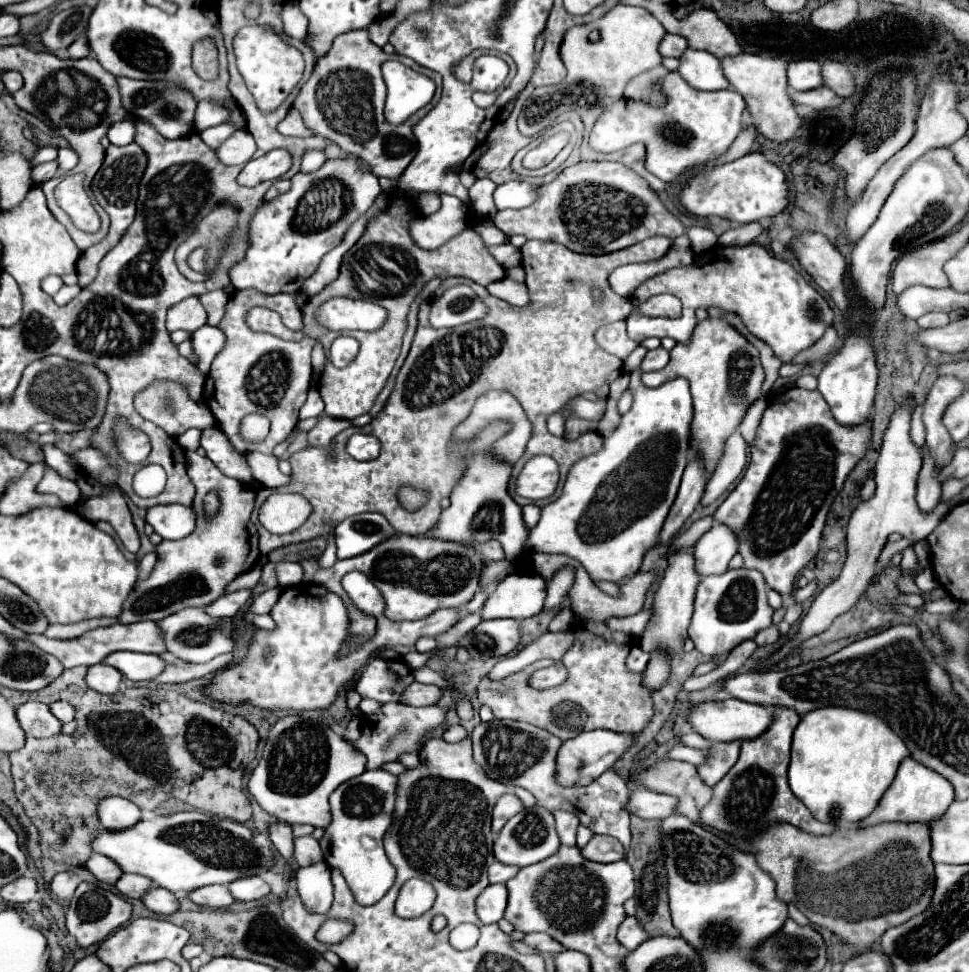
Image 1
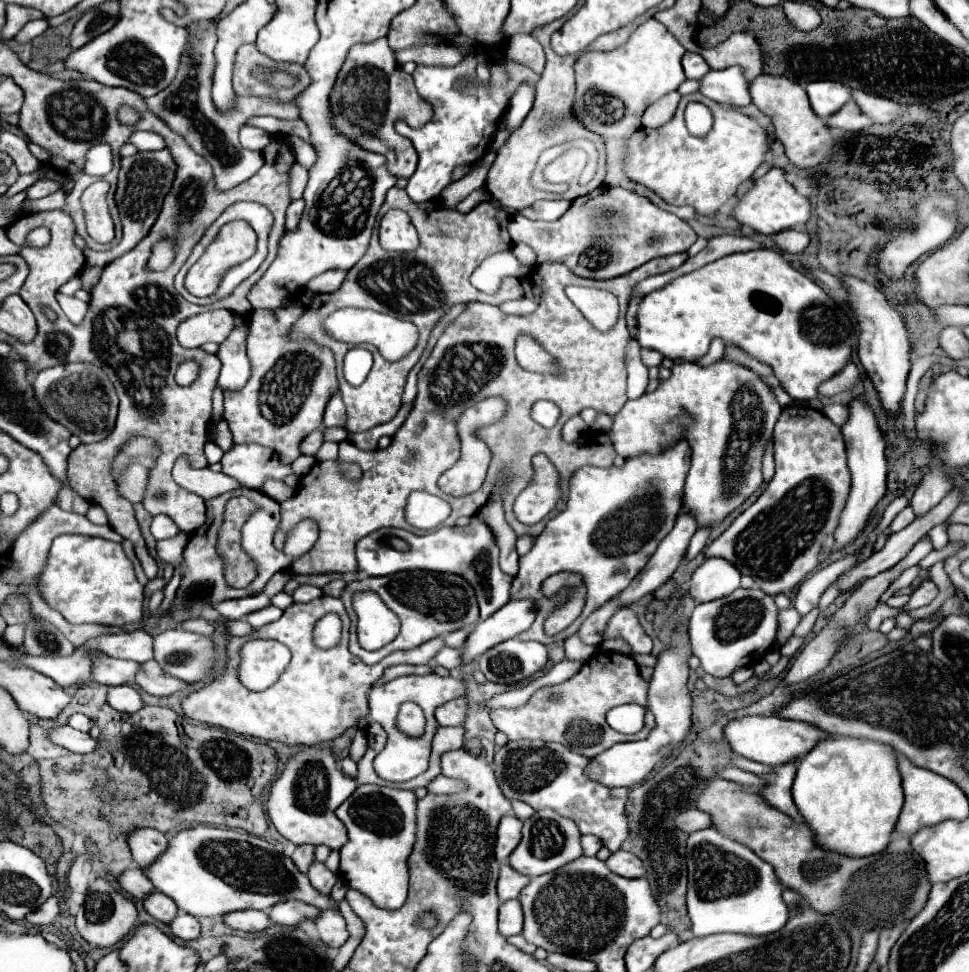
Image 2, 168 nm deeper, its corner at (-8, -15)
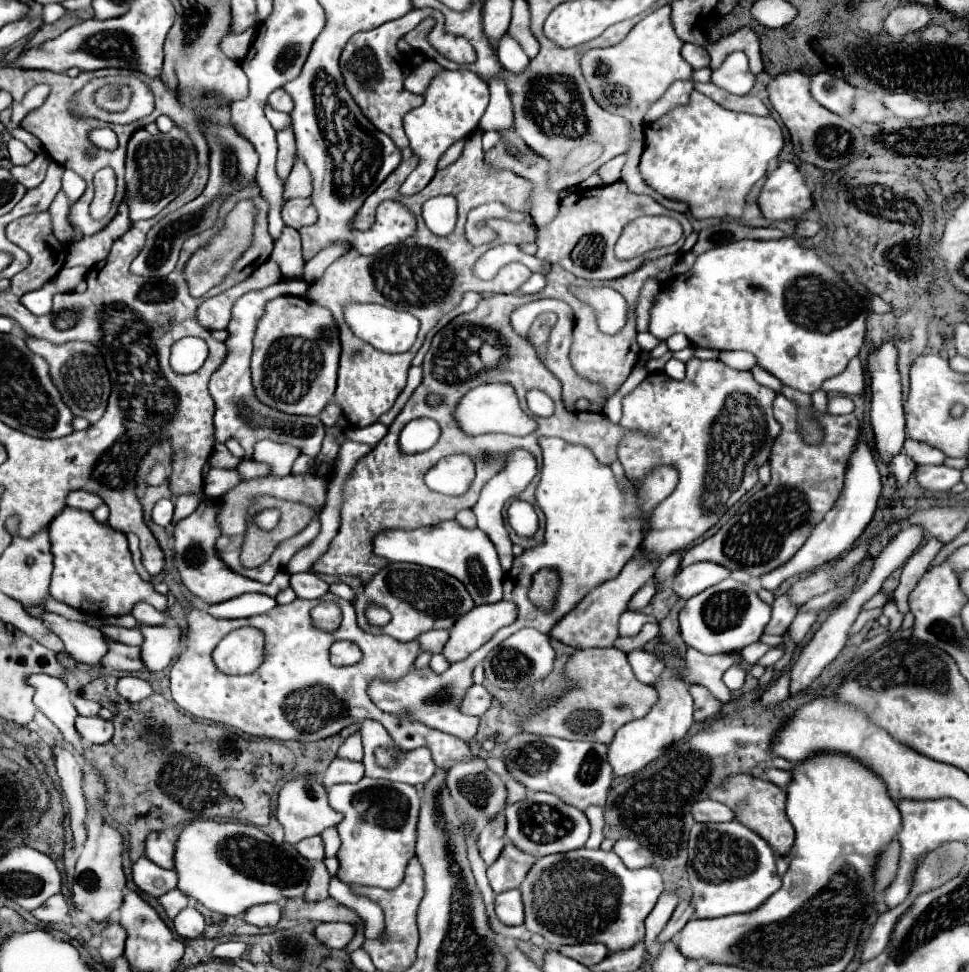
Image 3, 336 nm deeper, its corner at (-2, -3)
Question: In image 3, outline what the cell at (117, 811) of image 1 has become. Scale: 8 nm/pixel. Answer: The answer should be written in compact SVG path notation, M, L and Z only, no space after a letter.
M151 832L147 836L145 856L161 868L173 868L173 838L167 832Z

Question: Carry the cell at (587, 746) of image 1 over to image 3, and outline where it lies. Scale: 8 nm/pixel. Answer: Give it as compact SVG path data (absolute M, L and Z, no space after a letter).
M665 672L653 686L657 688L659 700L651 708L651 712L645 718L633 720L623 728L619 728L613 742L609 744L609 766L613 768L615 776L627 776L639 772L651 760L661 756L667 746L679 742L693 724L693 698L689 696L689 686L683 680Z

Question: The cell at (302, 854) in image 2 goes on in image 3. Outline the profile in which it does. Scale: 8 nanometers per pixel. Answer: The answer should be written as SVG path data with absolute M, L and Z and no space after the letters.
M321 836L305 838L305 840L297 842L297 844L295 844L295 848L297 848L297 852L301 852L301 856L305 856L307 860L321 860L321 858L325 858Z

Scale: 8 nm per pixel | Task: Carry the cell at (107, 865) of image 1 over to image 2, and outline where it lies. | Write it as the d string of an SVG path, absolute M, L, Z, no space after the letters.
M131 868L127 872L123 872L123 876L119 876L119 886L133 898L137 900L145 900L149 894L155 892L155 886L151 884L151 880L147 876L143 876L145 872L141 868Z

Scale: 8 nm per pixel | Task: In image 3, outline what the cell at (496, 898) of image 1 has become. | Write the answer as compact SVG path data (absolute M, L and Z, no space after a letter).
M519 890L501 892L495 898L495 912L497 918L507 926L519 926L523 924L523 902Z

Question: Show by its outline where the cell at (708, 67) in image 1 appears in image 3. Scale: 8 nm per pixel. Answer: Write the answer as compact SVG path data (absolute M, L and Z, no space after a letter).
M733 52L725 62L713 70L711 82L731 94L749 94L755 84L755 76L749 72L745 52Z

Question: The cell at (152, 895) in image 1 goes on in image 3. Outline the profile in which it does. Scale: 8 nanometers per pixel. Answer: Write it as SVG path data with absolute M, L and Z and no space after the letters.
M187 906L173 918L173 924L175 924L175 930L177 930L179 936L197 938L197 936L203 934L205 918L193 906Z

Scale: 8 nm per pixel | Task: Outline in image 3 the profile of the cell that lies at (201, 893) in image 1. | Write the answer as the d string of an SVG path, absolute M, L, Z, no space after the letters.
M257 904L249 910L245 910L243 920L253 926L275 926L281 918L281 906L279 904Z

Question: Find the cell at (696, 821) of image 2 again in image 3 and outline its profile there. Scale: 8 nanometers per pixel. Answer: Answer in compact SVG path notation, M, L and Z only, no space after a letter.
M699 800L691 808L691 816L695 822L729 822L733 820L731 808L713 800Z

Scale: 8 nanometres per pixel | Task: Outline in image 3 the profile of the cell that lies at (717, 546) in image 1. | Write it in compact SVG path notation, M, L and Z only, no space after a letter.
M697 562L693 566L685 566L679 570L679 574L673 582L673 590L681 598L691 598L691 596L711 588L713 584L719 584L729 574L731 574L731 570L725 566L719 566L713 562Z

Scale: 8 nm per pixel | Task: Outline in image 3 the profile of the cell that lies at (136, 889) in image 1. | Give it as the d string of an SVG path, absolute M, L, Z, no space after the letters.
M177 888L169 890L165 896L159 896L157 900L159 900L159 904L163 906L163 910L169 918L175 918L189 904L189 898L183 892L179 892Z

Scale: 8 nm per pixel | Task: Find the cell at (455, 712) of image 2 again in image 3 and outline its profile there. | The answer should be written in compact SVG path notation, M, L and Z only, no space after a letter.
M473 684L469 688L469 692L465 692L465 700L461 700L461 712L469 714L469 716L481 716L491 704L491 694L479 686Z

